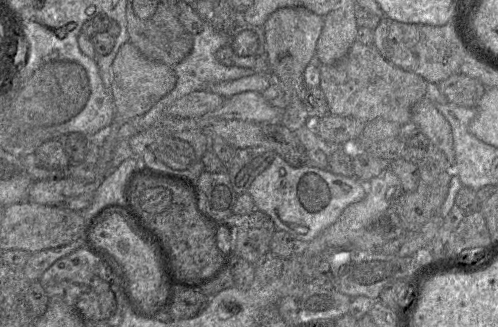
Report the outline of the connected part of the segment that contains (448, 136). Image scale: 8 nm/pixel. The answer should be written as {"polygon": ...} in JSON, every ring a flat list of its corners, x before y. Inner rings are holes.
{"polygon":[[429,97,422,98,412,107,411,121,418,125,431,145,445,155,453,170,455,152,451,126]]}

